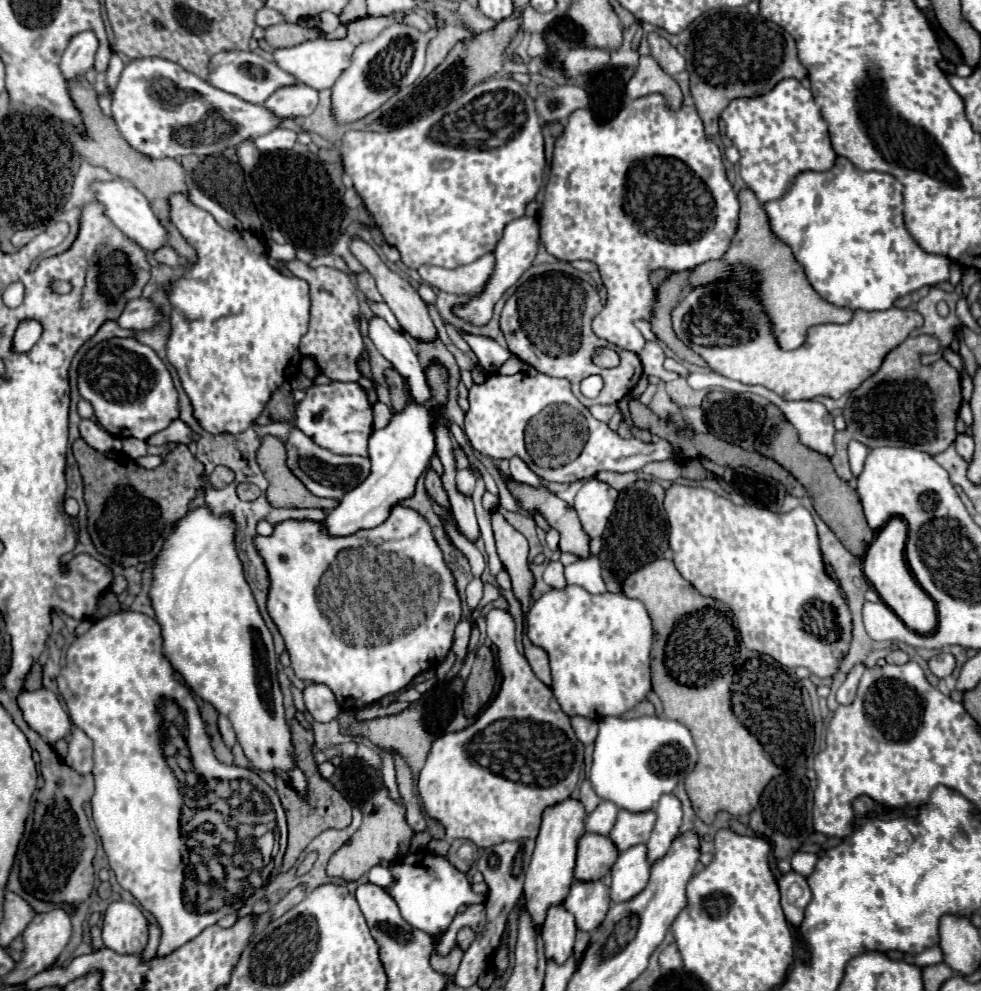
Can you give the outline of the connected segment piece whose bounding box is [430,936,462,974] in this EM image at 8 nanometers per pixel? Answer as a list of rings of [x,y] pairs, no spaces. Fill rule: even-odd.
[[[432,936],[432,940],[434,940],[434,950],[432,950],[432,956],[430,956],[430,964],[432,964],[436,970],[440,970],[440,972],[454,974],[454,972],[458,970],[460,960],[462,960],[462,950],[460,950],[460,948],[454,948],[448,956],[440,956],[440,954],[436,952],[436,944],[438,944],[440,936]]]

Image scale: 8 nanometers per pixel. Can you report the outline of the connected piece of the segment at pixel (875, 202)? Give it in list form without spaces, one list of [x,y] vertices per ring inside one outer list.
[[[838,156],[828,172],[800,172],[788,192],[764,204],[772,234],[784,242],[804,268],[812,288],[830,304],[850,310],[888,310],[894,300],[922,286],[936,286],[950,278],[946,256],[924,252],[908,234],[902,220],[902,184],[886,172],[862,172],[848,158]]]

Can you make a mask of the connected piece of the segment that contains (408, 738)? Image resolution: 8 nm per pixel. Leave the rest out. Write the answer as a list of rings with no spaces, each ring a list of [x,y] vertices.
[[[414,702],[404,712],[396,714],[396,716],[384,716],[384,718],[374,718],[374,720],[366,720],[366,722],[354,722],[352,736],[364,736],[372,744],[376,744],[378,748],[382,748],[390,754],[394,754],[394,752],[400,754],[408,762],[408,766],[412,768],[412,776],[416,778],[420,774],[420,768],[424,766],[426,754],[432,746],[432,736],[428,736],[426,728],[424,728],[422,712],[424,712],[424,708]]]

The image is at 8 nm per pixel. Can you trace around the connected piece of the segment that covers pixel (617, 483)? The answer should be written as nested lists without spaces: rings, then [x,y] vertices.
[[[598,472],[594,478],[610,484],[616,490],[624,490],[626,486],[630,486],[636,480],[636,472],[628,472],[628,474],[618,474],[618,472]]]

